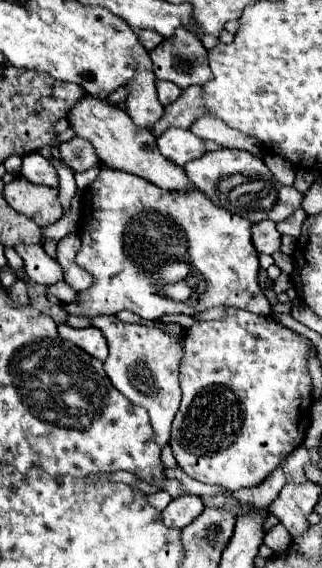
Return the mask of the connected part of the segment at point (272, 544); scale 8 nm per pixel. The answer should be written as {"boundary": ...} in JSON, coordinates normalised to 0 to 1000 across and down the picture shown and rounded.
{"boundary":[[[873,923],[848,926],[848,930],[823,940],[823,947],[817,947],[817,958],[823,958],[823,961],[835,961],[848,972],[891,968],[904,954],[910,954],[910,947],[898,944],[898,937],[891,937]]]}

